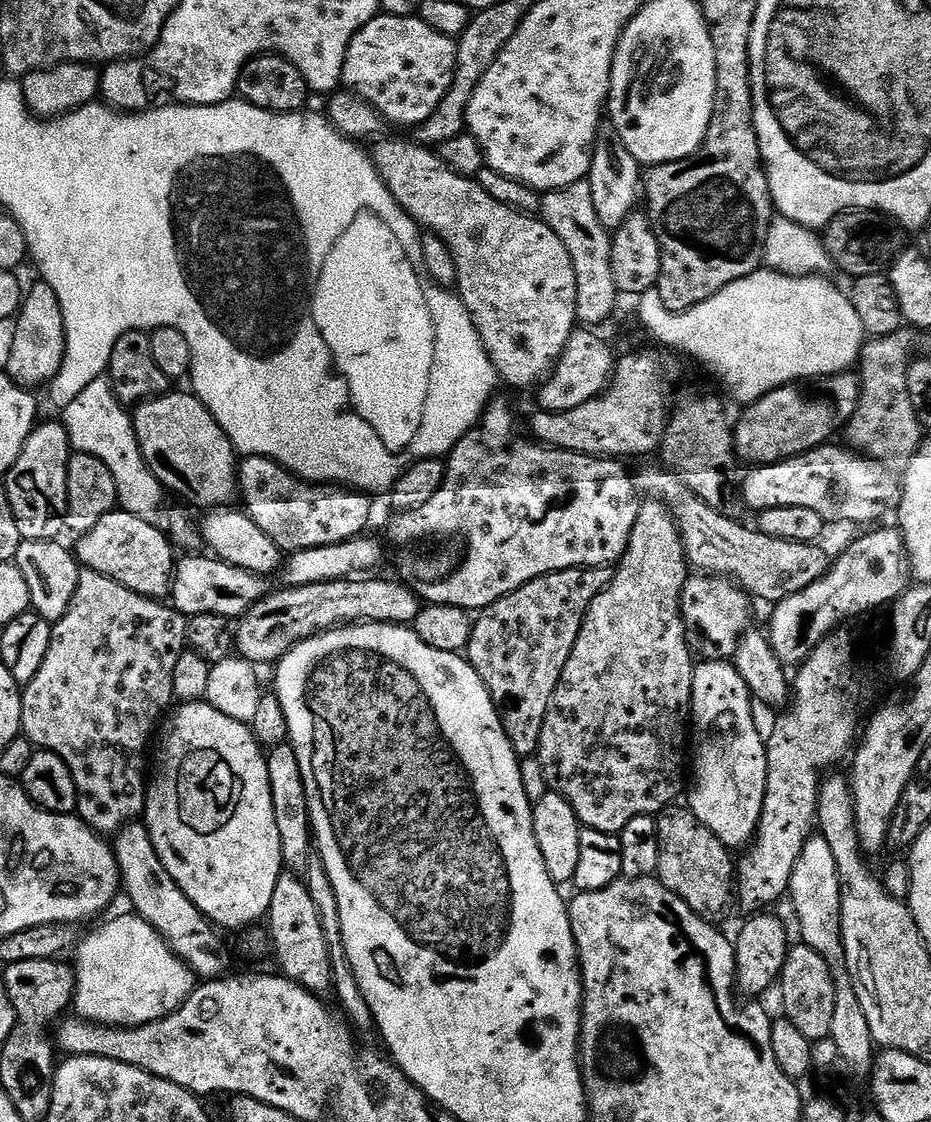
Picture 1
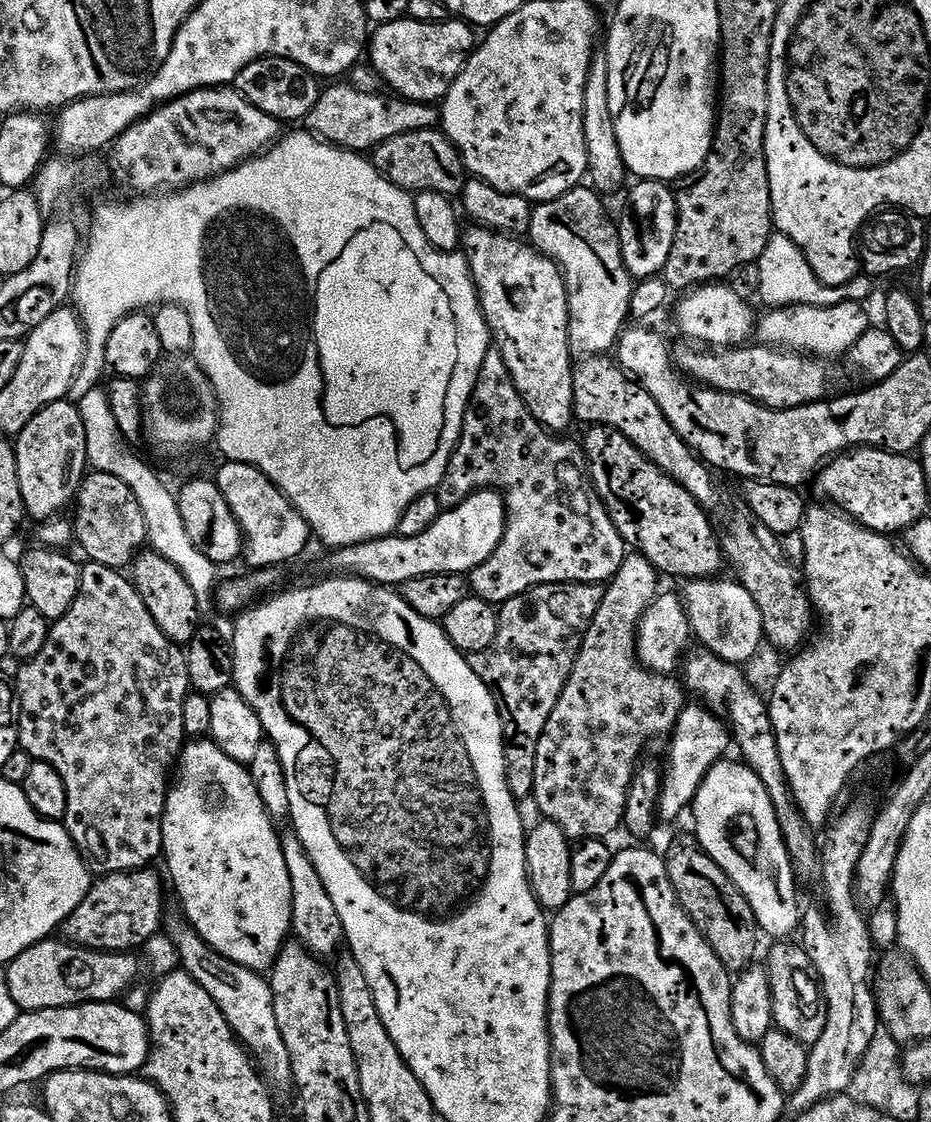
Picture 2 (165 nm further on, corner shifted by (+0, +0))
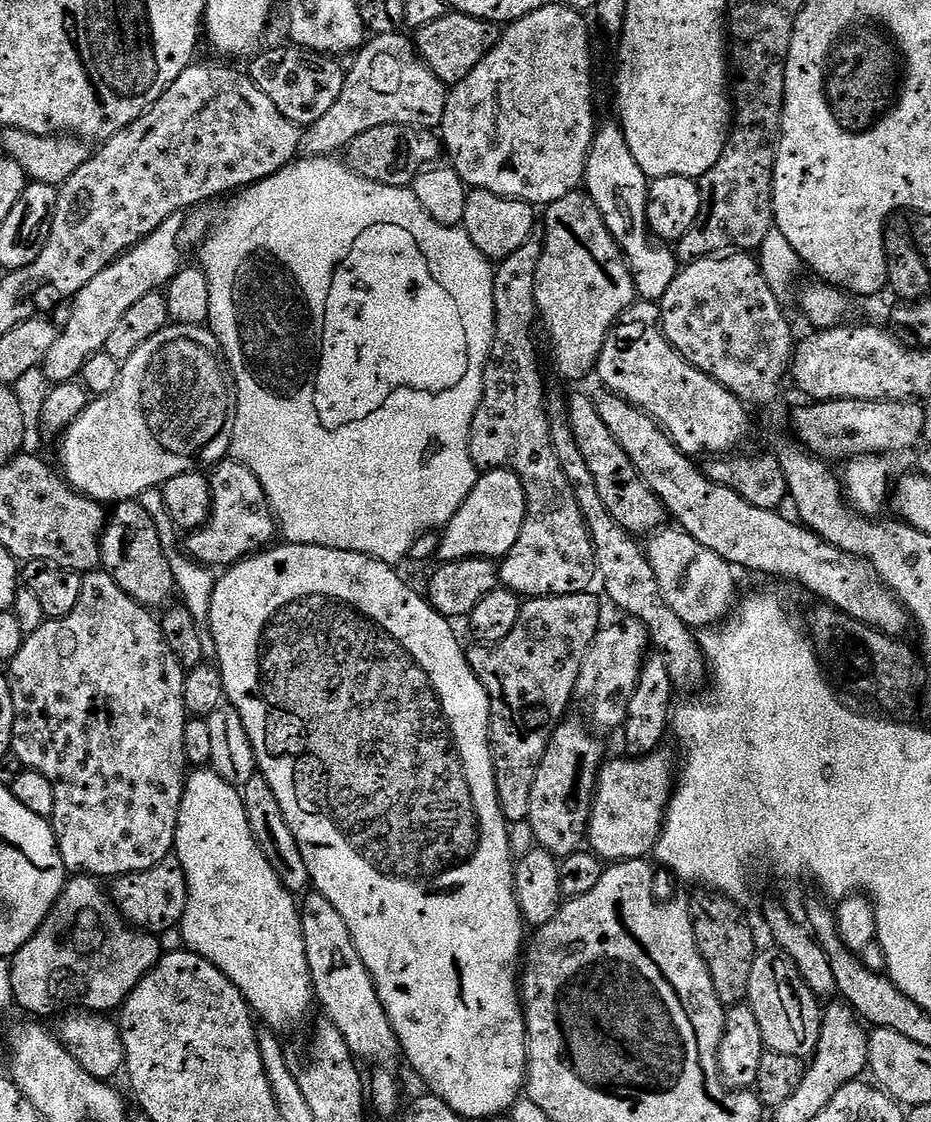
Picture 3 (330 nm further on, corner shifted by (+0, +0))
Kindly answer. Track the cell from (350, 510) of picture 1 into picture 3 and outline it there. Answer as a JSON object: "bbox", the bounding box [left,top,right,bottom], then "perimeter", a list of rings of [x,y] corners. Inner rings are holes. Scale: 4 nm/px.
{"bbox":[186,458,278,570],"perimeter":[[[231,458],[221,460],[211,469],[210,481],[212,511],[206,523],[187,537],[186,551],[193,560],[208,568],[227,570],[269,547],[277,539],[278,525],[262,482],[258,482],[242,462]]]}

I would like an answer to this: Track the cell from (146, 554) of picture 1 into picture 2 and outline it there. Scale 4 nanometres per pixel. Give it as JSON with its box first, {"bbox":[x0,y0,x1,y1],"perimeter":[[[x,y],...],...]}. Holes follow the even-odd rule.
{"bbox":[132,550,202,646],"perimeter":[[[151,550],[141,551],[132,563],[132,573],[139,596],[146,602],[146,608],[154,618],[155,624],[173,644],[186,646],[194,634],[199,631],[202,613],[197,606],[194,590],[191,589],[182,572],[172,562],[162,558],[157,552]]]}

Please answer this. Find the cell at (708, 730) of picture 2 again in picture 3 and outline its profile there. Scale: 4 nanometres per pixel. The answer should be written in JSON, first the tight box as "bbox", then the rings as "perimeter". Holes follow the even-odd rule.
{"bbox":[587,750,674,862],"perimeter":[[[664,750],[623,759],[609,759],[601,768],[588,819],[587,847],[604,862],[642,860],[655,849],[664,831],[668,801],[674,791],[672,760]]]}

